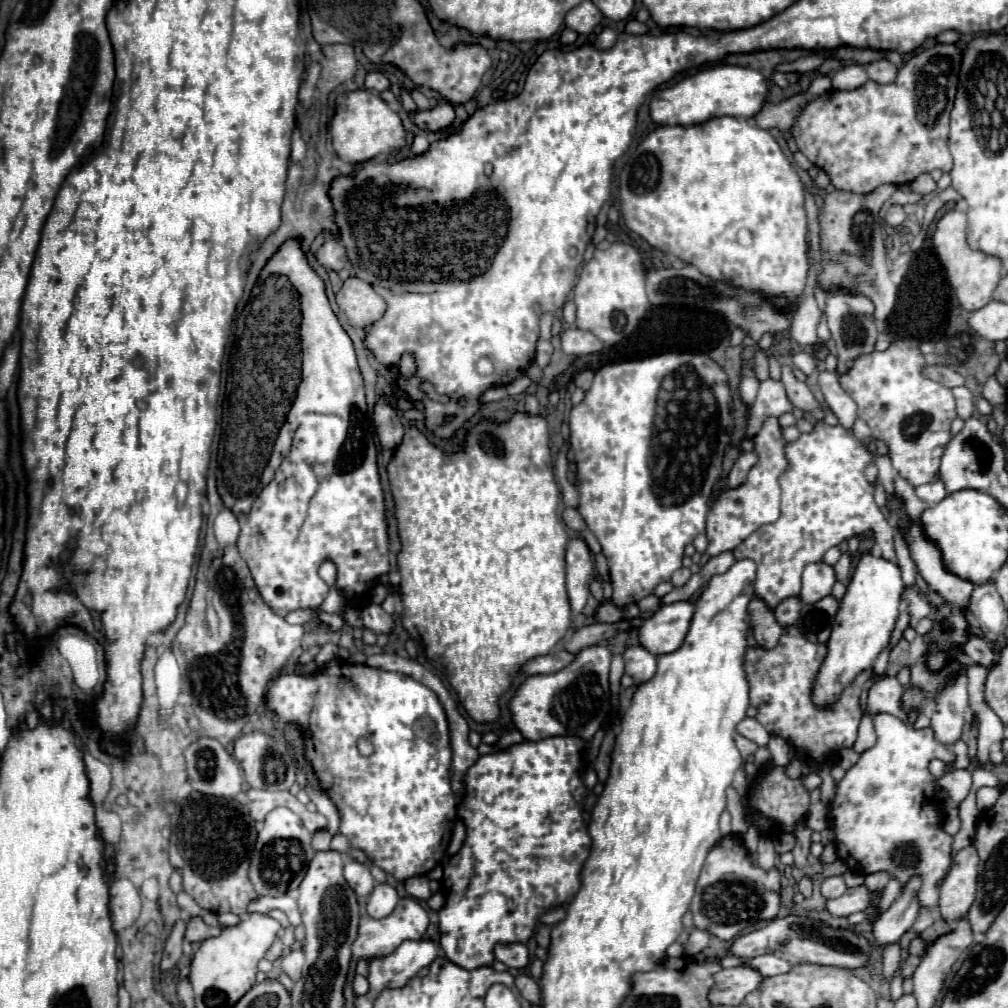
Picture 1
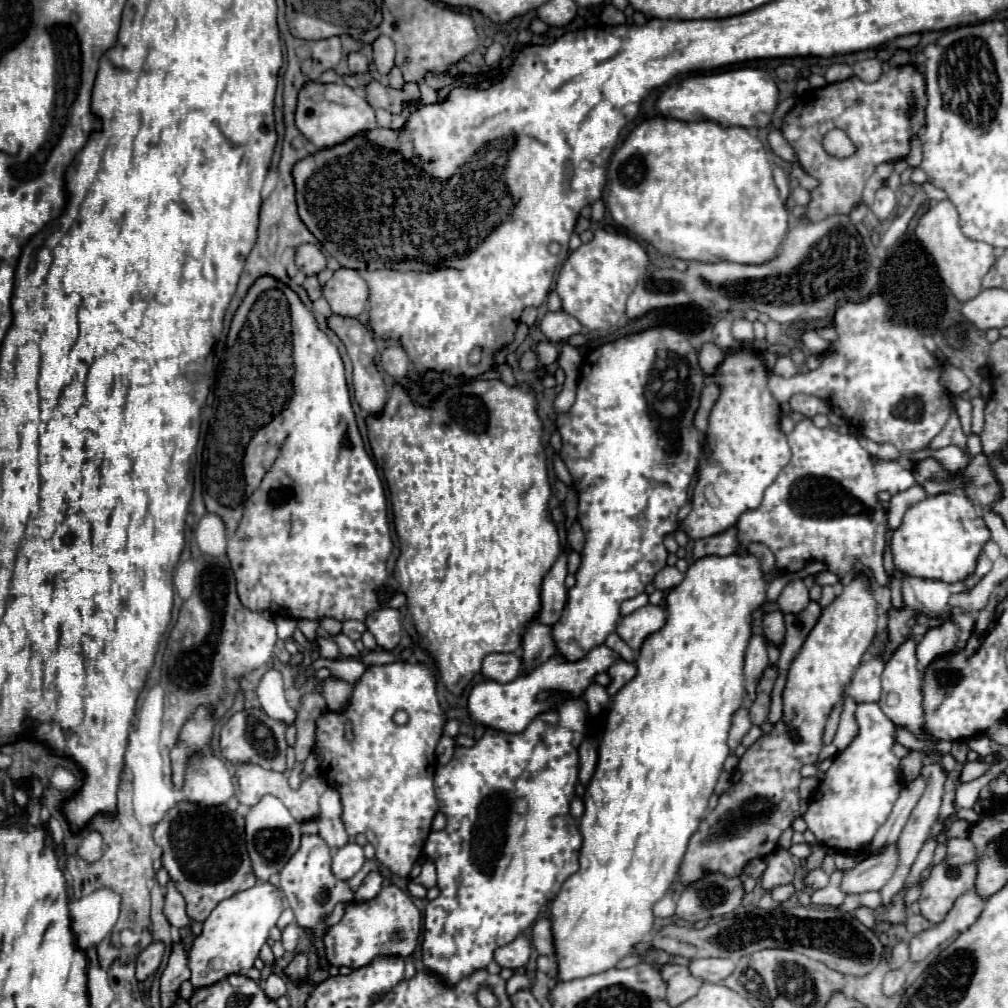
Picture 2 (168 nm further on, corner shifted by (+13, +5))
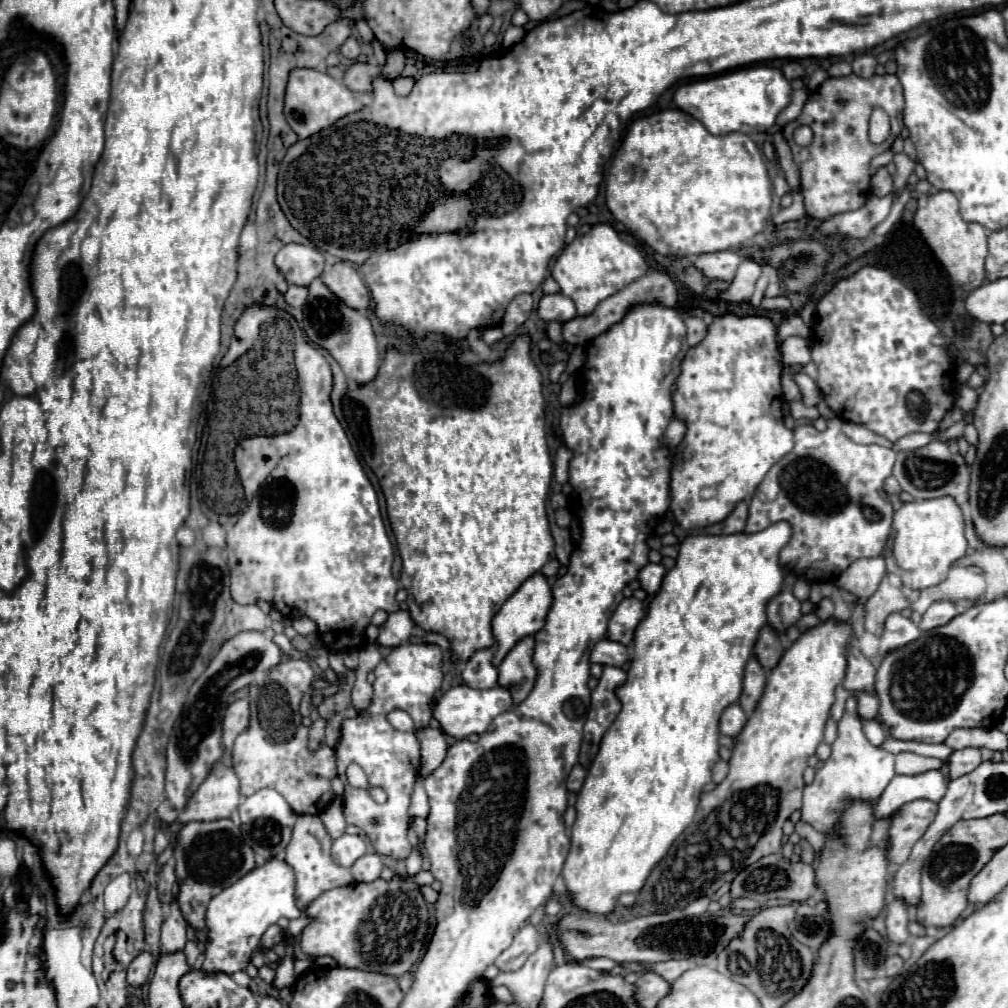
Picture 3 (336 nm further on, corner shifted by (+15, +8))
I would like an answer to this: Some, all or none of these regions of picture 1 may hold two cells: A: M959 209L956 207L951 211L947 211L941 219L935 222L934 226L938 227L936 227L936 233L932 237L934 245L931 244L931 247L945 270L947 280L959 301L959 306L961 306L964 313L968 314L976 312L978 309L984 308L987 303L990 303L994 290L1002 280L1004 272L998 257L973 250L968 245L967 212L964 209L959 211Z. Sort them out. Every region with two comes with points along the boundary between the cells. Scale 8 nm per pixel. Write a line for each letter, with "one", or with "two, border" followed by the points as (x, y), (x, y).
A: one

